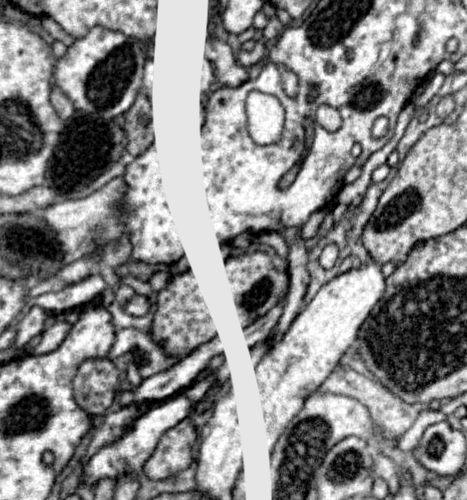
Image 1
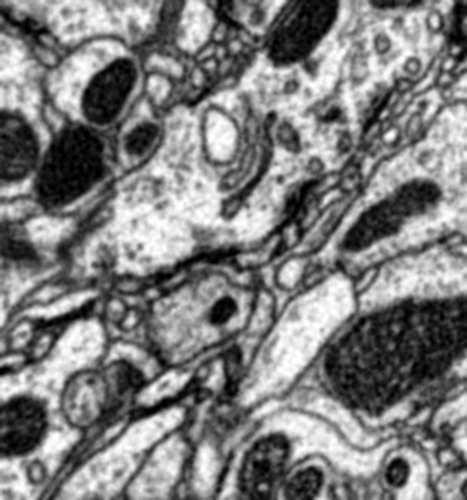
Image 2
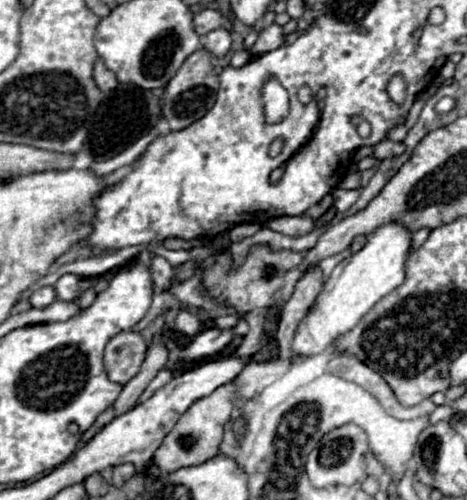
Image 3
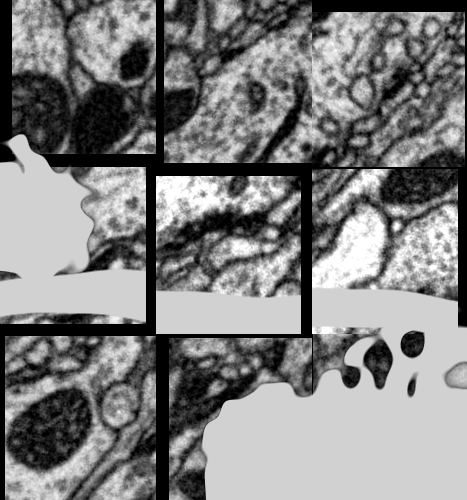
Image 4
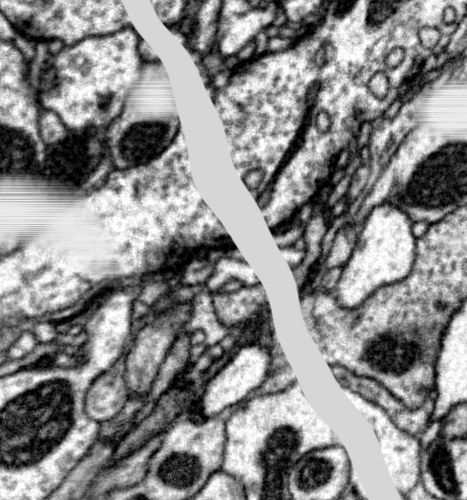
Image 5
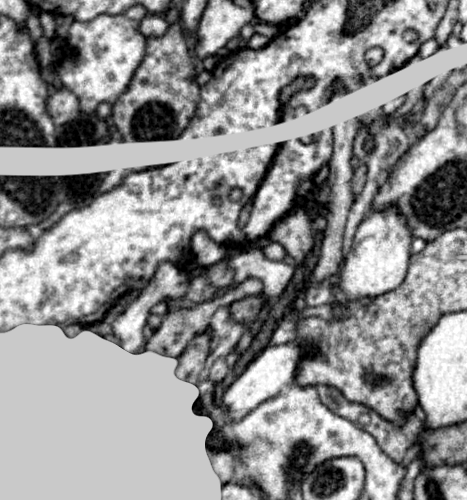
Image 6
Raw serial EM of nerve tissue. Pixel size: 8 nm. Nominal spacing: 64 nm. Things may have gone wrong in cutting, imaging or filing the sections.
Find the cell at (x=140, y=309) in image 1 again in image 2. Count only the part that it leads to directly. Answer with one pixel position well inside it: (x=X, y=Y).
(x=131, y=319)

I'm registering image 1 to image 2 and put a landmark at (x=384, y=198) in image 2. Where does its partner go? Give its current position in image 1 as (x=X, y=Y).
(x=415, y=177)

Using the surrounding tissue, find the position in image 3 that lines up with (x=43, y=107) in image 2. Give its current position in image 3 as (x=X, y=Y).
(x=97, y=61)

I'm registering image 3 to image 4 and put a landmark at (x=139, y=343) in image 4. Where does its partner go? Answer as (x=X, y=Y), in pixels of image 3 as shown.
(x=150, y=291)

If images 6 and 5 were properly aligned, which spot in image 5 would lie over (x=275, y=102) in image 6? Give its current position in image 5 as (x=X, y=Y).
(x=298, y=101)

